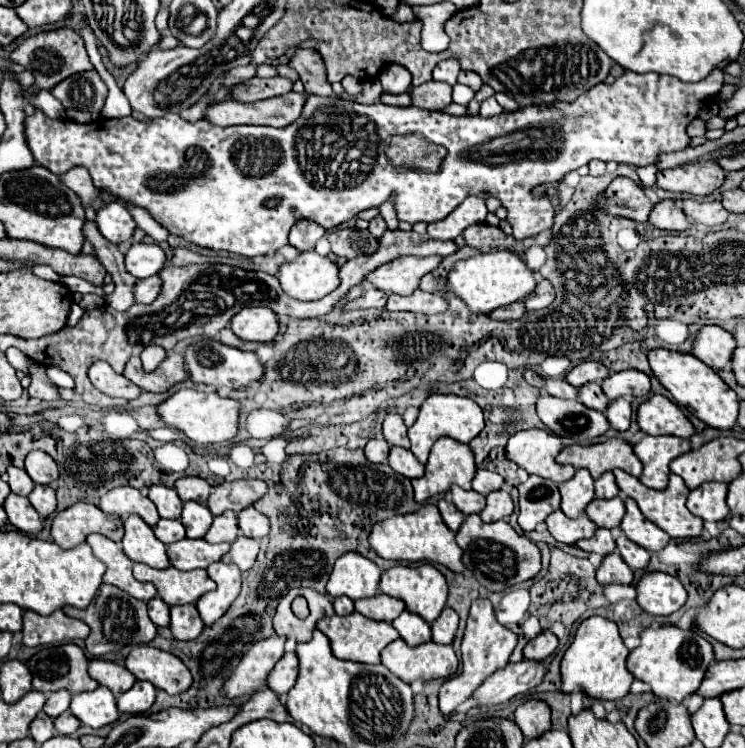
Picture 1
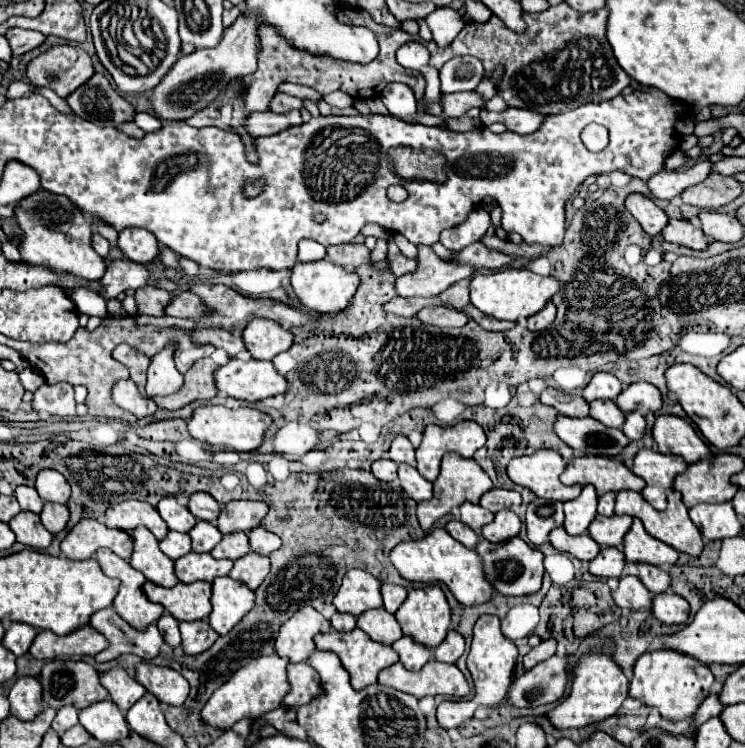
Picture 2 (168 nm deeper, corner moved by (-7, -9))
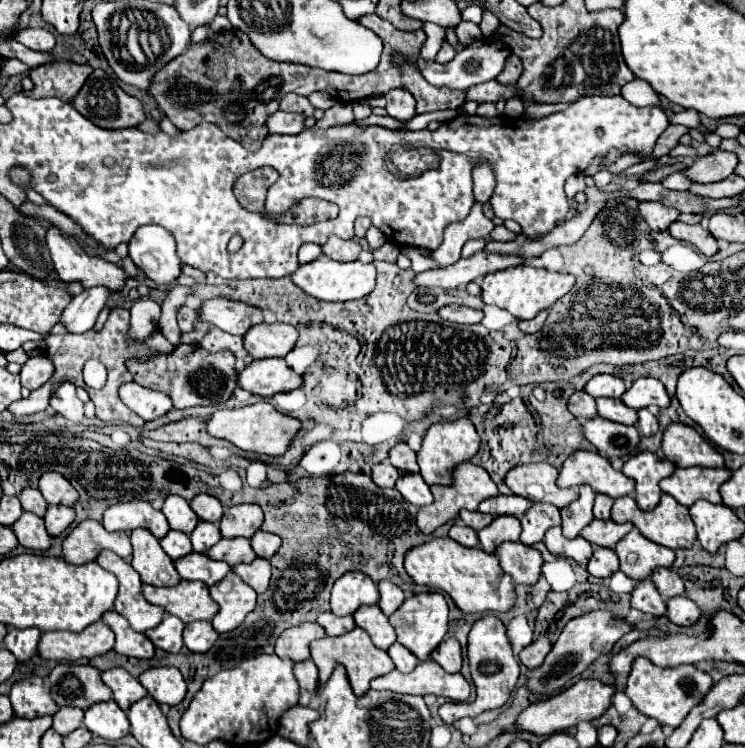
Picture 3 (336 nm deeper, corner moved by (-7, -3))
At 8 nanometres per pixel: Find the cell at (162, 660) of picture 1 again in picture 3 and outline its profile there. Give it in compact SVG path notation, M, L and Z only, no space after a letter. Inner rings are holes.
M153 667L139 675L141 685L159 705L177 705L187 693L187 685L175 667Z

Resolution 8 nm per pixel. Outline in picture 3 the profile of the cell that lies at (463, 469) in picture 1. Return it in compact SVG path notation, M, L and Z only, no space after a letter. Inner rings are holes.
M467 461L467 463L461 463L461 465L455 469L453 479L455 479L455 481L453 481L451 487L445 487L445 485L433 485L433 487L431 487L431 493L433 493L433 497L435 497L433 505L421 507L419 513L417 513L417 527L421 529L421 533L429 535L429 533L433 533L437 527L445 525L445 523L451 521L451 519L455 519L461 509L475 511L481 501L499 495L499 489L497 489L497 485L493 485L489 473L487 473L483 467L477 467L477 465L469 463L469 461Z

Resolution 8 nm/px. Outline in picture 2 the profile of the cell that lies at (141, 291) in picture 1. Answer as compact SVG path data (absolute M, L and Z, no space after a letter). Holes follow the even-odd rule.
M183 291L173 295L173 299L165 305L165 315L173 315L173 317L189 317L189 319L197 319L205 313L205 307L201 301L197 301L197 295Z

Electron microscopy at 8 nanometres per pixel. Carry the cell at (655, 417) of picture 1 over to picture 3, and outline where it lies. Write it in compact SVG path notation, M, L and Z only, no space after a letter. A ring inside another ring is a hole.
M669 425L663 433L661 449L665 457L677 467L723 467L723 455L717 451L717 447L707 443L707 439L689 425Z

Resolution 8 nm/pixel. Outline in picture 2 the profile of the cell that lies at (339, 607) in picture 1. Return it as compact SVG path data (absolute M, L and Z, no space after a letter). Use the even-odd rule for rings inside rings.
M335 613L331 617L331 625L337 631L351 631L351 629L355 629L355 621L357 621L357 617L353 617L349 613Z

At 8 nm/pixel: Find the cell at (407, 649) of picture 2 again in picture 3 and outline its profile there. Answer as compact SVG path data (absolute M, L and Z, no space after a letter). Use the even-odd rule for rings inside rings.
M393 643L393 645L387 649L387 653L389 653L389 657L393 659L395 669L401 671L401 673L413 671L415 665L419 663L419 661L409 653L409 649L405 649L401 643Z

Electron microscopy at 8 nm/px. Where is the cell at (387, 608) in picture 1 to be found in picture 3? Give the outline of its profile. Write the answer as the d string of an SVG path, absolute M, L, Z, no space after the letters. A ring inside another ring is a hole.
M363 605L353 613L355 625L365 629L375 643L375 647L387 651L389 645L395 643L395 629L389 625L389 619L381 613L377 605Z

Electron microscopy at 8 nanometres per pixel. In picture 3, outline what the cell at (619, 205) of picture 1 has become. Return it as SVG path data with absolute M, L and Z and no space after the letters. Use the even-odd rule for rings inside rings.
M655 201L639 203L639 213L653 231L665 231L681 215L677 209L669 209L661 203L655 203Z

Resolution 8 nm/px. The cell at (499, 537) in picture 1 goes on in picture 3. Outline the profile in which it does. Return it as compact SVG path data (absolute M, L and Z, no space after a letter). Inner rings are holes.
M505 543L495 551L501 569L513 577L515 583L535 585L541 575L541 553L533 547L525 547L523 543Z

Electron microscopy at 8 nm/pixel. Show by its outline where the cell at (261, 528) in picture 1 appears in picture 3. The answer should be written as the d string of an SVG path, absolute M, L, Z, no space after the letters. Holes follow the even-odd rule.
M257 531L253 537L251 537L251 547L255 551L257 557L263 557L263 559L269 559L273 557L279 547L281 547L281 537L273 535L273 533L265 533L265 531Z

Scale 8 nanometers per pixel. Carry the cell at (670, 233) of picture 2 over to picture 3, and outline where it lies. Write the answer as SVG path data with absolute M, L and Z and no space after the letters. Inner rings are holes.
M675 221L675 223L669 227L669 231L671 231L671 235L673 235L675 239L687 241L687 243L695 245L695 247L697 247L703 255L707 255L707 257L713 257L713 255L719 251L715 237L713 237L707 229L703 229L701 225L685 225L685 223Z

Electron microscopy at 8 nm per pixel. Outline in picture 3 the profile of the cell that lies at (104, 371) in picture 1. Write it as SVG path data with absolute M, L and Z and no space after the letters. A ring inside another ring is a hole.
M135 381L121 385L119 397L121 397L121 401L123 401L131 411L135 411L135 413L137 413L139 417L143 417L145 421L153 421L153 419L157 419L157 417L163 417L163 415L169 413L171 407L173 407L173 403L171 403L171 399L169 399L167 393L145 389L145 387L137 385Z

